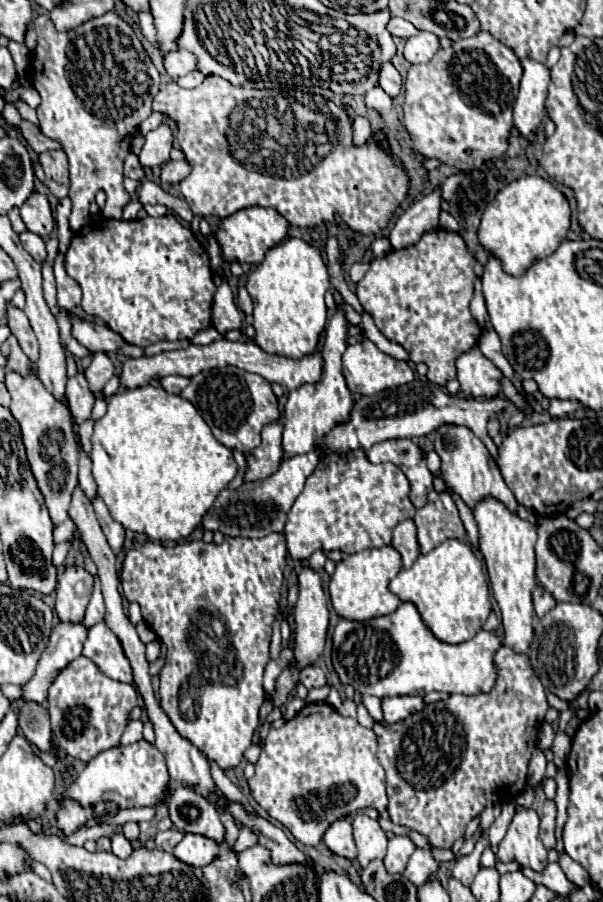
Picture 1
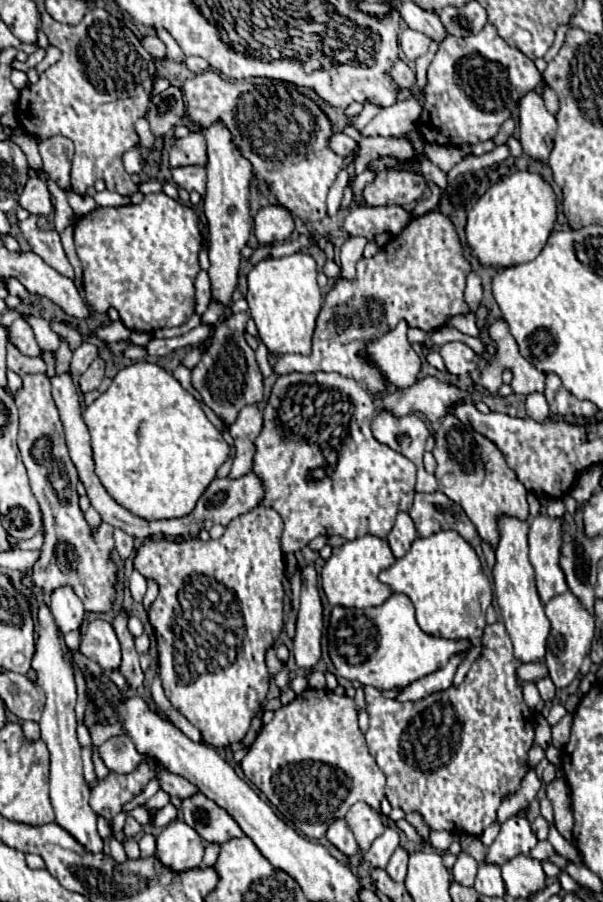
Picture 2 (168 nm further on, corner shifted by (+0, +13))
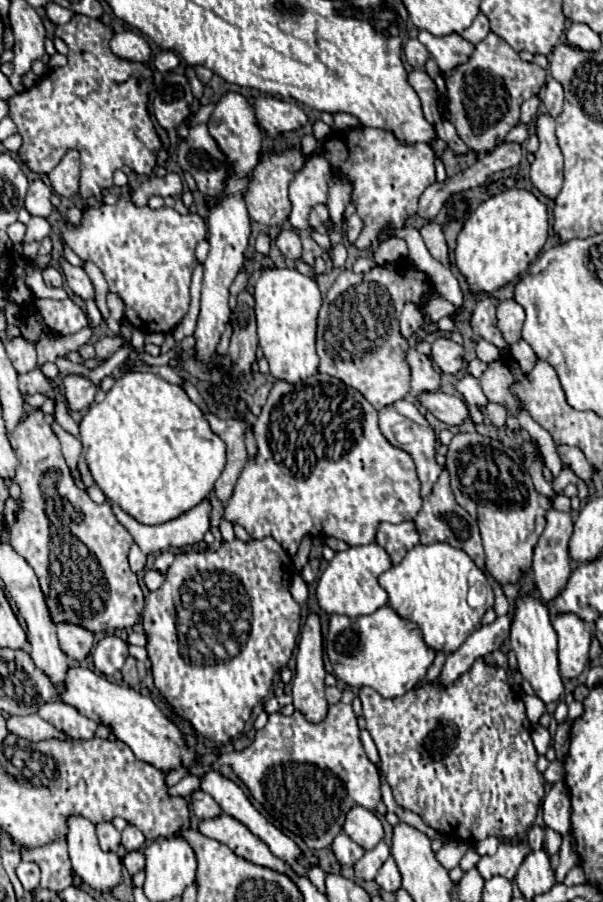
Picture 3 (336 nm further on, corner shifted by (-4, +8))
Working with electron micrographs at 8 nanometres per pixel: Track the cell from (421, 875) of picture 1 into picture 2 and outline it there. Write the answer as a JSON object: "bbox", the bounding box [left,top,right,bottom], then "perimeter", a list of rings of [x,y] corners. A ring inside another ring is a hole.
{"bbox":[387,847,409,881],"perimeter":[[[399,847],[393,857],[391,857],[391,863],[387,865],[387,873],[391,875],[391,879],[395,881],[405,881],[407,877],[407,861],[409,861],[409,851]]]}

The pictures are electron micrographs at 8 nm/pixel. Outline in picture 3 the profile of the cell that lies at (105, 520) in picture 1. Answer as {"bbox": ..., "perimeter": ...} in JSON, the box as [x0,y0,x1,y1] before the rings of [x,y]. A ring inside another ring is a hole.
{"bbox":[129,544,147,572],"perimeter":[[[133,544],[133,546],[131,546],[131,552],[129,552],[129,564],[131,564],[131,570],[133,570],[133,572],[145,570],[145,562],[147,562],[147,556],[139,550],[137,544]]]}

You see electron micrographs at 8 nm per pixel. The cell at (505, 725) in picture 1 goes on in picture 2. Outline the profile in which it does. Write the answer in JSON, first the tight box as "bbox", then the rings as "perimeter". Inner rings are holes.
{"bbox":[365,623,533,837],"perimeter":[[[503,623],[485,627],[481,647],[481,655],[459,687],[449,687],[415,703],[385,699],[379,689],[365,687],[369,713],[365,737],[371,755],[387,775],[385,793],[389,803],[405,813],[421,813],[433,831],[467,833],[473,837],[479,837],[483,829],[495,821],[495,811],[499,809],[503,795],[515,791],[523,781],[523,775],[529,771],[527,751],[533,745],[533,711],[523,699],[523,687],[517,675],[517,669],[523,663],[513,655],[513,645]]]}

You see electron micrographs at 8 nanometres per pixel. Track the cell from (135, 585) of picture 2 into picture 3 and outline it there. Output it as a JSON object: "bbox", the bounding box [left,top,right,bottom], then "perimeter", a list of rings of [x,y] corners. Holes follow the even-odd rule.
{"bbox":[143,570,165,590],"perimeter":[[[145,570],[145,576],[143,576],[145,584],[149,590],[157,590],[161,588],[161,584],[165,582],[165,572],[159,572],[159,570]]]}

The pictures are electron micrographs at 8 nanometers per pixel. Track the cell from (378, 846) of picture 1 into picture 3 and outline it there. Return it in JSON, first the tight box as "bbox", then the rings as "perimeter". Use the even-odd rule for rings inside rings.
{"bbox":[343,806,383,850],"perimeter":[[[355,806],[347,812],[345,824],[343,824],[343,832],[357,842],[359,846],[363,846],[365,850],[371,850],[373,846],[377,846],[383,838],[383,826],[379,822],[379,818],[361,806]]]}

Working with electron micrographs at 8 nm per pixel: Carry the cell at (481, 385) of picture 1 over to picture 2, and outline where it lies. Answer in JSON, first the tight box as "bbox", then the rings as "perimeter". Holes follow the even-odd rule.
{"bbox":[439,341,479,376],"perimeter":[[[457,341],[457,343],[447,343],[439,349],[449,373],[456,376],[466,375],[473,373],[479,365],[479,357],[477,353],[473,353],[471,347],[467,347],[465,343]]]}

